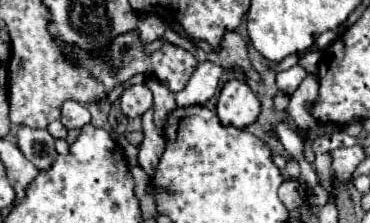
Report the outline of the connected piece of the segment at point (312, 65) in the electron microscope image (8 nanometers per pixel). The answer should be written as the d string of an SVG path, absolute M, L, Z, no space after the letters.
M306 52L300 58L300 66L304 66L308 70L308 74L316 74L318 70L318 60L320 60L320 52Z

